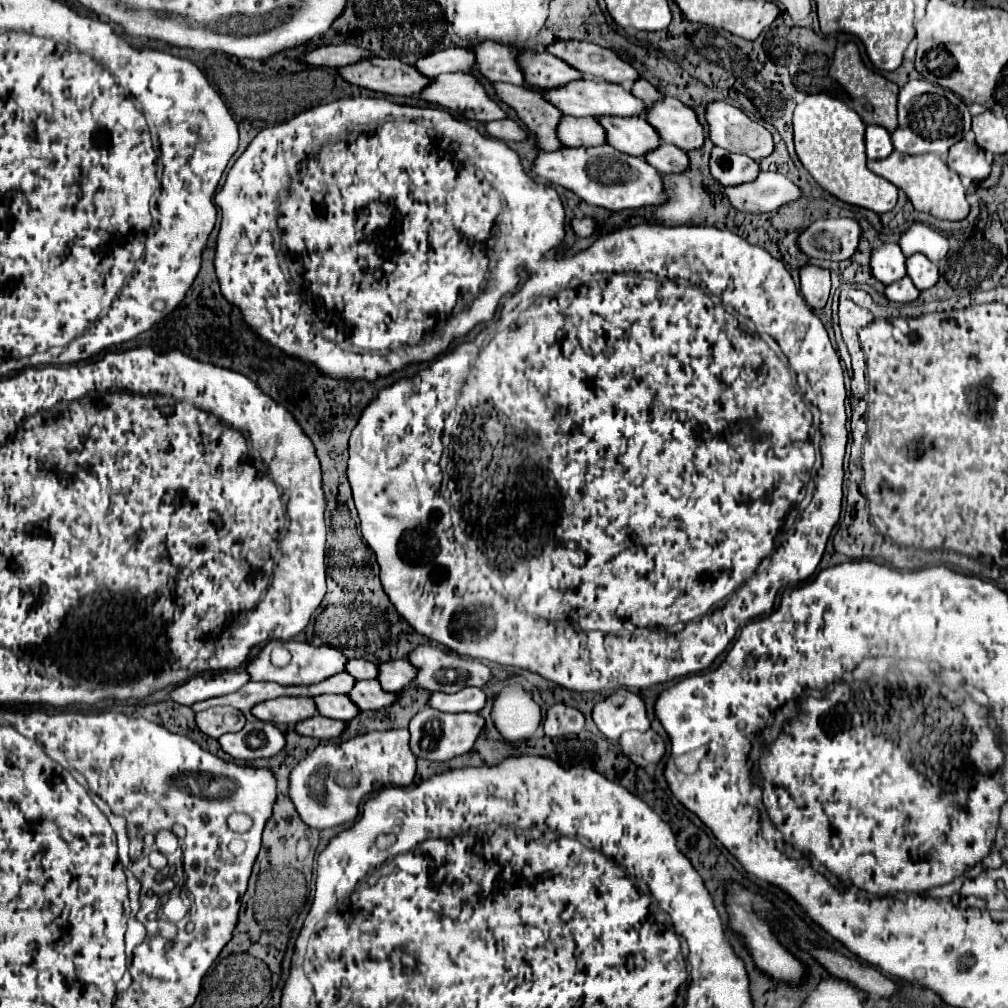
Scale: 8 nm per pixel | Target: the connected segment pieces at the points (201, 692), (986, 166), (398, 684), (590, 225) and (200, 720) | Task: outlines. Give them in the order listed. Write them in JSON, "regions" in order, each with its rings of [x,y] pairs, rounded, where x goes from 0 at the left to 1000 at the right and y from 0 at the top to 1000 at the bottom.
{"regions":[[[[228,665],[228,667],[214,667],[208,671],[194,671],[169,687],[169,692],[177,698],[190,700],[194,696],[222,690],[228,687],[238,685],[248,675],[244,665]]],[[[952,139],[948,145],[944,145],[940,153],[940,165],[954,177],[962,179],[976,179],[982,173],[982,161],[976,155],[976,149],[972,149],[968,143],[960,143]]],[[[387,655],[377,659],[377,679],[381,681],[381,685],[387,687],[397,687],[401,683],[405,683],[415,671],[413,661],[409,661],[403,655]]],[[[569,216],[567,218],[567,226],[571,230],[571,234],[575,236],[583,236],[589,232],[589,226],[591,226],[591,218],[589,216]]],[[[220,700],[220,702],[208,702],[204,706],[196,706],[194,718],[202,728],[210,732],[218,732],[220,728],[236,726],[238,720],[244,718],[244,712],[238,704],[230,700]]]]}

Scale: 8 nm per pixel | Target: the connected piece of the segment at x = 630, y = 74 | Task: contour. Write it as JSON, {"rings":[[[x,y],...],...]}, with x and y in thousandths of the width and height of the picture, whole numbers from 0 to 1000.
{"rings":[[[563,40],[563,42],[550,42],[542,48],[546,54],[550,54],[556,60],[562,60],[565,65],[571,69],[593,69],[593,71],[615,71],[615,73],[589,73],[589,71],[579,71],[581,77],[597,77],[601,81],[615,83],[619,87],[625,87],[635,73],[619,60],[615,60],[607,50],[597,48],[593,44],[585,42],[573,42],[573,40]]]}

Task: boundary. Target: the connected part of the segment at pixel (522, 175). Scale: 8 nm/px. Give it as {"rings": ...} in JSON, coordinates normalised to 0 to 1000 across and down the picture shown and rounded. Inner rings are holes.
{"rings":[[[365,95],[337,97],[333,101],[304,109],[280,123],[260,127],[254,133],[254,137],[246,143],[242,153],[228,167],[220,188],[212,194],[212,200],[220,208],[220,222],[214,236],[212,266],[222,298],[238,308],[242,321],[260,339],[276,345],[284,353],[300,357],[304,363],[312,363],[315,371],[323,375],[341,377],[341,379],[351,379],[351,377],[371,379],[379,373],[401,367],[407,361],[425,359],[435,351],[438,351],[452,335],[462,333],[472,321],[488,317],[494,306],[494,298],[502,290],[506,290],[504,274],[510,274],[510,286],[512,286],[514,284],[512,266],[536,258],[544,248],[556,244],[560,238],[560,216],[562,216],[560,204],[552,188],[524,175],[514,151],[510,151],[502,141],[494,137],[478,135],[470,125],[466,125],[464,121],[450,119],[448,113],[442,109],[391,103],[385,101],[383,97],[365,97]],[[240,234],[244,234],[250,240],[248,252],[236,252],[234,248],[234,242]]]}

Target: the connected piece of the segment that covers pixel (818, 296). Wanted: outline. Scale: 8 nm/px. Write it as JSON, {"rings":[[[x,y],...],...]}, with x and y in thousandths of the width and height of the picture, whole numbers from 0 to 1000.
{"rings":[[[796,264],[794,290],[806,308],[817,306],[823,292],[823,270],[812,264]]]}

